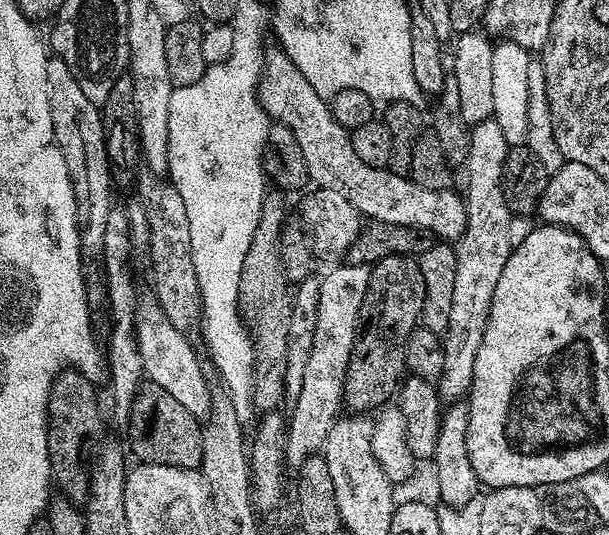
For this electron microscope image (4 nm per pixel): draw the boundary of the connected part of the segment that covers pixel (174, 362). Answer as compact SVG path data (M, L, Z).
M154 300L141 301L137 305L135 332L145 377L170 393L170 396L177 400L178 404L184 405L191 415L201 420L205 419L211 413L214 394L210 392L195 350L186 340L187 335L174 328L161 306Z

